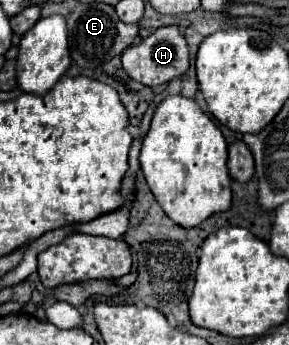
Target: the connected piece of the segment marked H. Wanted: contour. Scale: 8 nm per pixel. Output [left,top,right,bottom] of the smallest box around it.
[123,26,189,86]

